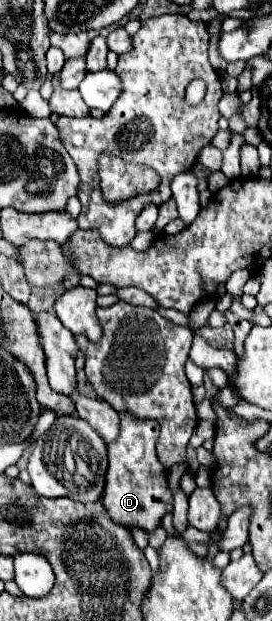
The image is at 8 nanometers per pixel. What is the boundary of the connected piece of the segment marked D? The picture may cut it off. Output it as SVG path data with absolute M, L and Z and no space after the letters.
M119 412L119 436L117 440L107 444L109 468L105 474L103 504L109 516L125 528L139 526L149 532L161 522L163 514L173 508L173 496L169 496L171 490L163 474L163 464L159 462L155 452L157 436L157 420L137 418L129 412Z

